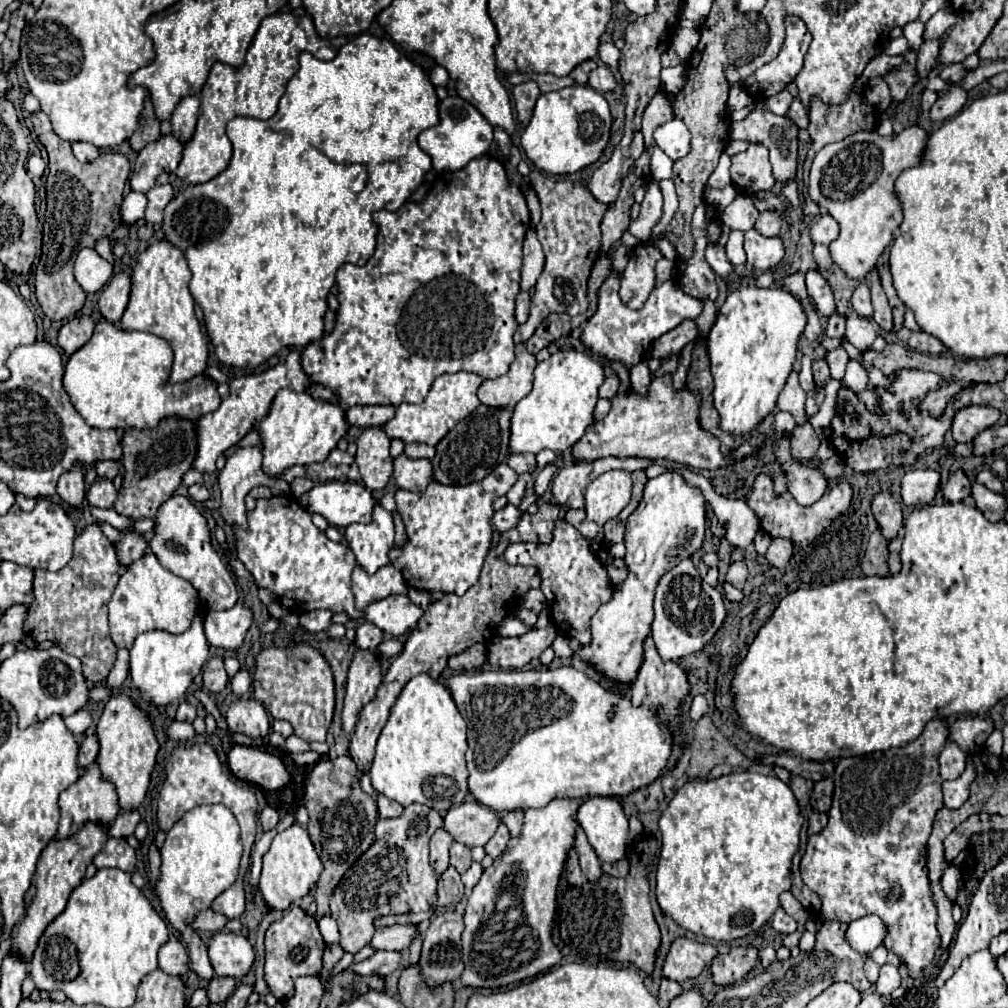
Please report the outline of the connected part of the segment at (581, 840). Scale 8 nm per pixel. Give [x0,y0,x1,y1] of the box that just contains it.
[574,828,602,882]

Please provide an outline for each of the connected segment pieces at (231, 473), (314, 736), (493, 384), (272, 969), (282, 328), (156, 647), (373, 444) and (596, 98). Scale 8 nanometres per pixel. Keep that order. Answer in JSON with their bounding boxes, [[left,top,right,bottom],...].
[[218,446,290,530],[254,642,334,742],[478,344,536,406],[264,906,326,1000],[162,34,438,370],[130,612,210,706],[358,428,392,490],[522,84,610,174]]

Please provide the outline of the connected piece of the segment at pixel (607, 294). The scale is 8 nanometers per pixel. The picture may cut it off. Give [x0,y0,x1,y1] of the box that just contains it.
[580,270,702,368]

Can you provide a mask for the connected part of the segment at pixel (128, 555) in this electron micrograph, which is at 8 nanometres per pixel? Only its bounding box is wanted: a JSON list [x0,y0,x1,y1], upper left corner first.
[116,530,148,566]

